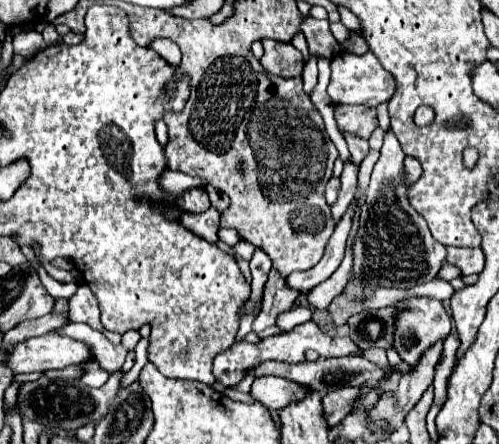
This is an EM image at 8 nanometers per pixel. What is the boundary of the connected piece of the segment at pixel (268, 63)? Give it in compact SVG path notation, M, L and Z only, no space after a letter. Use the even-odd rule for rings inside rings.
M264 39L264 55L260 59L262 67L278 77L300 77L304 67L302 53L292 43Z

